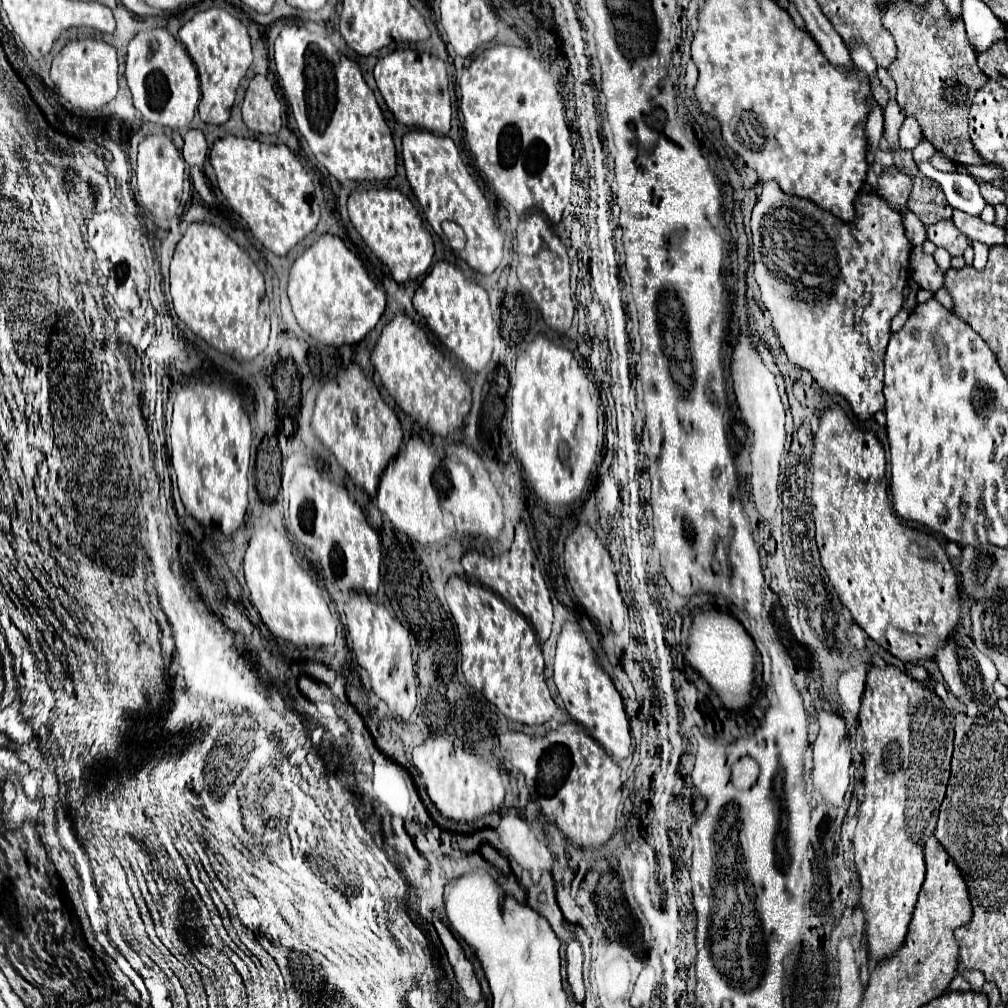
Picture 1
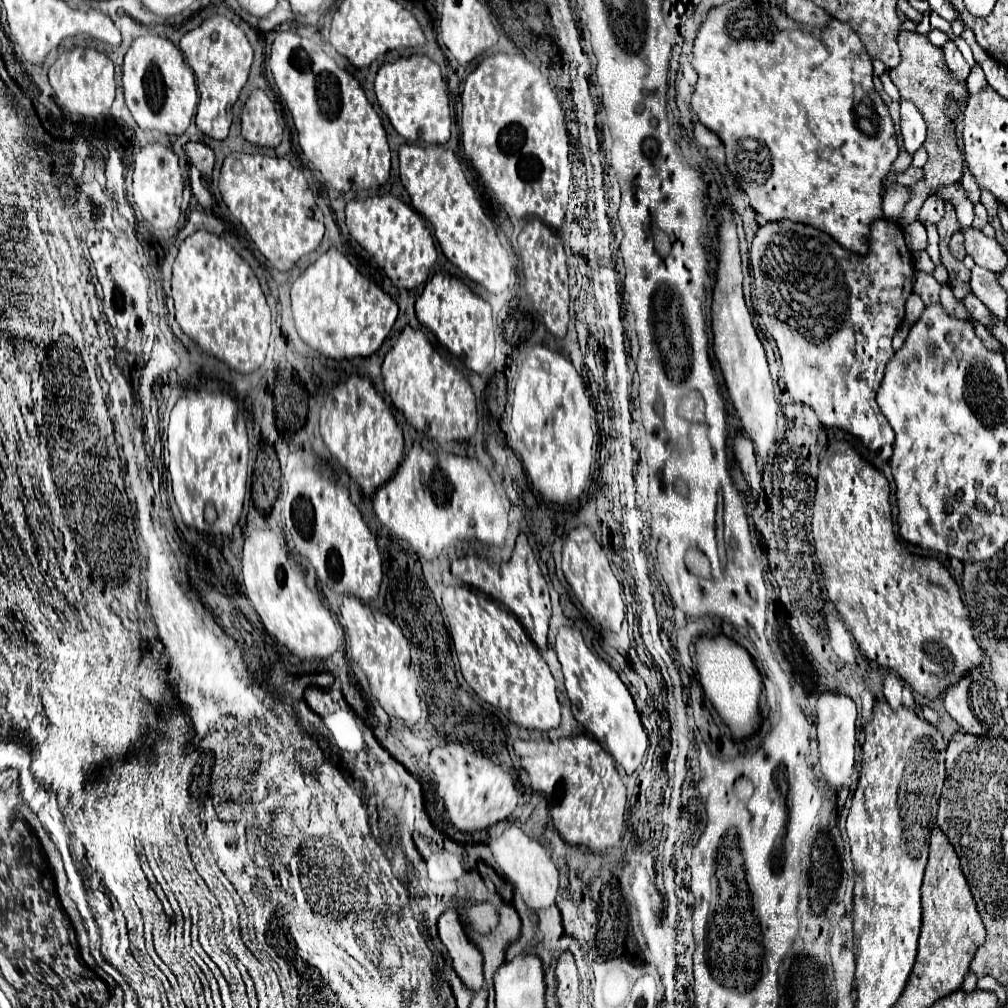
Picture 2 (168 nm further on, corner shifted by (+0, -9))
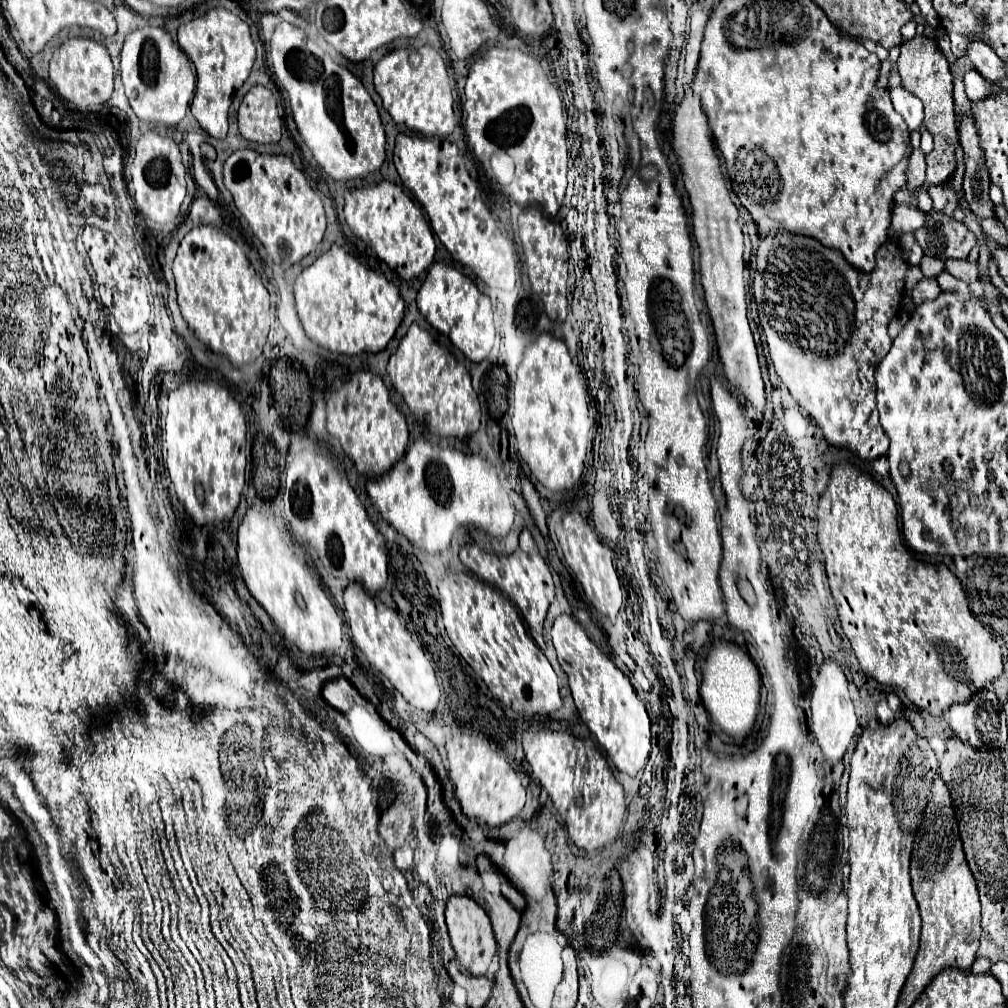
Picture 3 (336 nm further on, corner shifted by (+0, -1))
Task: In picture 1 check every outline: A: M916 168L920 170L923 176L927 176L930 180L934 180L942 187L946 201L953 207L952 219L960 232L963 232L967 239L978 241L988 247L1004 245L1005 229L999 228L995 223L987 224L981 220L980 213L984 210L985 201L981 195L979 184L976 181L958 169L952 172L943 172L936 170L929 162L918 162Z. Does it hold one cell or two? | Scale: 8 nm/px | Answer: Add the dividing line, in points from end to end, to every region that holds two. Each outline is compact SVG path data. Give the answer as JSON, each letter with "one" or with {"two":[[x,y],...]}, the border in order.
{"A":{"two":[[953,209],[959,209],[978,217]]}}

